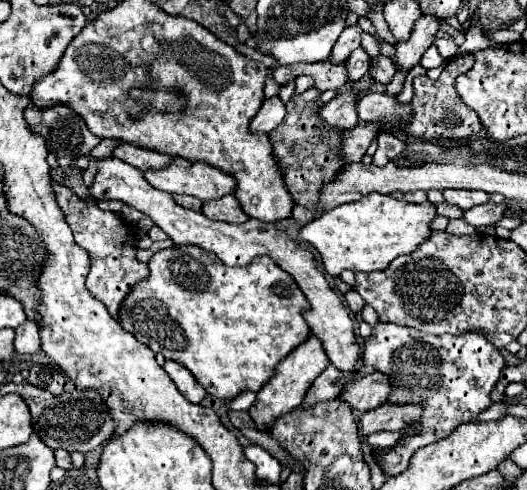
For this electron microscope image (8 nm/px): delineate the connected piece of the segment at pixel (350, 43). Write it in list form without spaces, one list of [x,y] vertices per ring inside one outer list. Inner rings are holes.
[[[358,24],[342,30],[342,34],[340,34],[340,38],[338,38],[338,42],[336,42],[336,46],[332,48],[332,54],[330,54],[330,62],[332,62],[332,64],[342,64],[342,62],[346,62],[348,56],[350,56],[356,48],[360,48],[360,32],[362,32],[362,30],[360,30]]]

